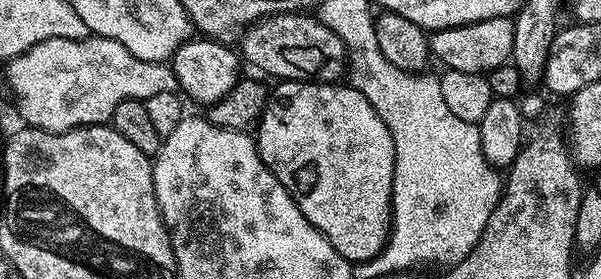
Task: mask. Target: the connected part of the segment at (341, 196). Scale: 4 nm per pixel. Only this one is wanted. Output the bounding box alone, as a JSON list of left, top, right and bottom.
[255,80,395,262]

